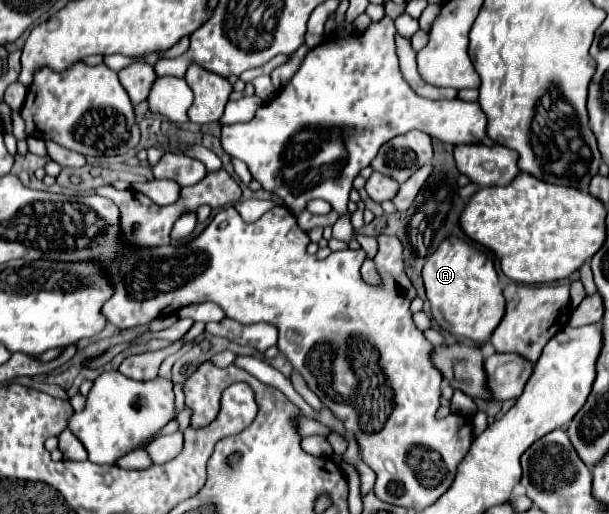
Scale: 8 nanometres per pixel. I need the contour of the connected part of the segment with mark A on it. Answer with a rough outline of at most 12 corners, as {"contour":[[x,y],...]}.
{"contour":[[450,237],[422,279],[438,325],[486,345],[504,317],[494,259]]}

